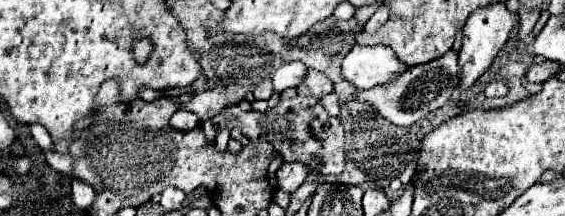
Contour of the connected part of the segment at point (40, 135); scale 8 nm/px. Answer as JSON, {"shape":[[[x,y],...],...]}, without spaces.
{"shape":[[[29,125],[29,129],[31,129],[31,135],[33,135],[35,143],[37,143],[45,153],[53,153],[53,151],[55,151],[49,133],[47,133],[41,125]]]}

